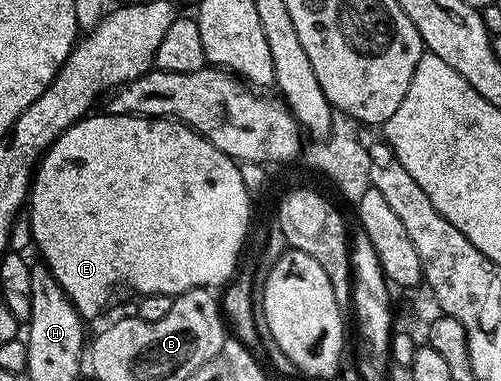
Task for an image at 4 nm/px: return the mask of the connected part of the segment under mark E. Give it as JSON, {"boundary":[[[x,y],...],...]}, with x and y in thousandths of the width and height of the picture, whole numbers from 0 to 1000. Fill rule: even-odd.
{"boundary":[[[178,299],[168,312],[144,325],[114,362],[98,388],[88,391],[88,407],[82,409],[78,430],[72,433],[72,446],[64,457],[64,488],[56,507],[52,528],[52,567],[56,556],[56,588],[64,596],[64,630],[72,638],[72,651],[80,659],[78,680],[90,698],[104,711],[108,730],[116,740],[116,751],[124,751],[124,761],[140,782],[140,793],[156,814],[156,824],[164,835],[176,829],[200,829],[214,814],[222,798],[232,798],[238,787],[248,787],[253,777],[283,780],[299,772],[331,772],[345,782],[359,774],[363,766],[375,766],[383,756],[411,756],[417,761],[429,759],[429,745],[437,751],[453,748],[473,711],[475,696],[481,690],[479,659],[487,651],[487,627],[495,619],[495,585],[503,577],[503,525],[499,499],[487,486],[487,470],[479,454],[479,430],[453,409],[443,394],[435,394],[435,383],[421,378],[401,346],[387,344],[377,325],[365,325],[361,315],[347,315],[331,304],[226,304],[222,299],[206,299],[208,304],[192,304],[194,299]]]}

